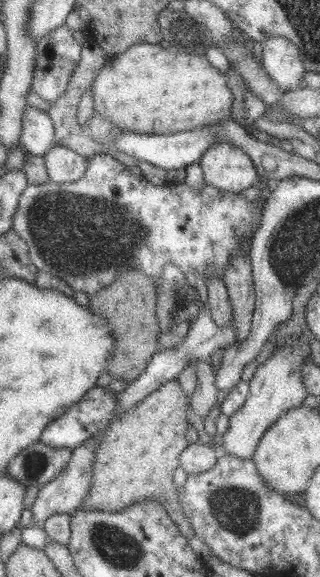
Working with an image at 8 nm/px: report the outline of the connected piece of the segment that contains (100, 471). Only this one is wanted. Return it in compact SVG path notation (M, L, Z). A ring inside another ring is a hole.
M176 378L162 383L137 405L111 423L100 434L88 494L78 509L115 511L135 502L159 502L178 530L187 540L195 536L191 524L184 516L178 500L178 489L173 484L173 471L177 469L179 454L187 442L188 397Z

